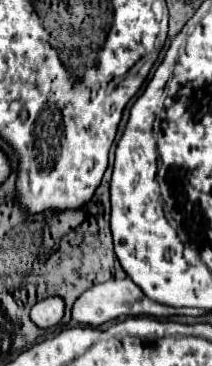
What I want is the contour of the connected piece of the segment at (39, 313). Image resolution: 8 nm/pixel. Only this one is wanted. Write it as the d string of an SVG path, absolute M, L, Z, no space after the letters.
M58 295L42 299L40 303L36 303L36 305L32 307L30 317L32 317L32 321L34 321L38 327L42 327L42 329L56 325L56 323L64 317L64 299L58 297Z

